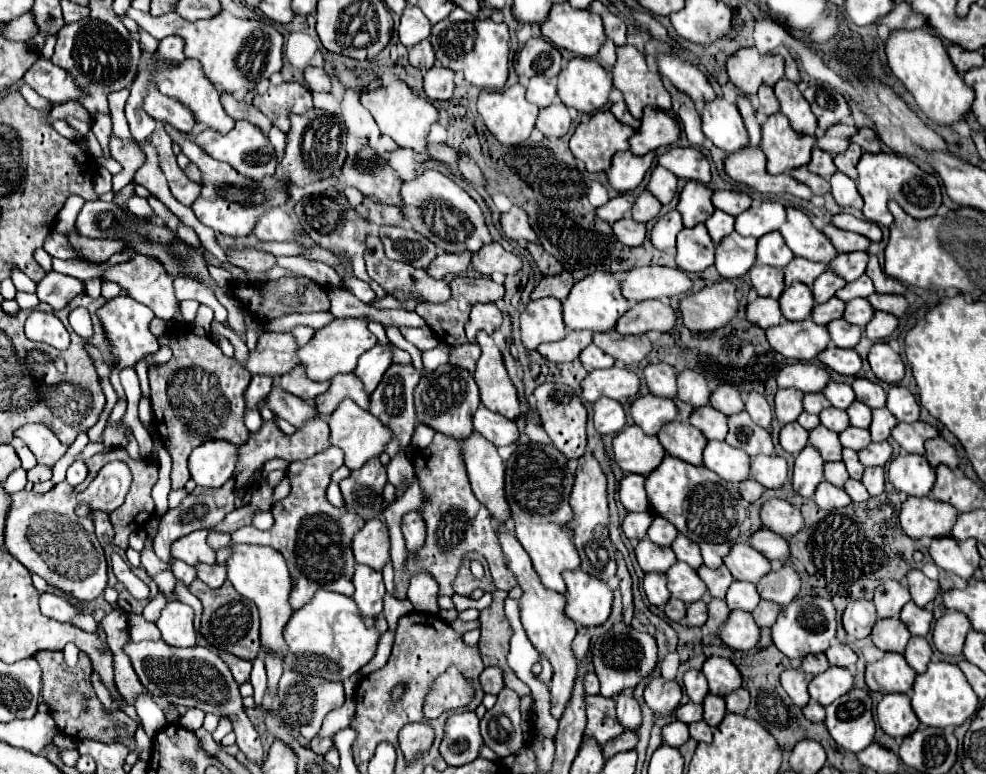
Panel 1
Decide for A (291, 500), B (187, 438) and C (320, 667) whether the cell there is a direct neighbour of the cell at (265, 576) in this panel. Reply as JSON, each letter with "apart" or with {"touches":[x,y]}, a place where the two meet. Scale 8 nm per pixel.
{"A":{"touches":[285,563]},"B":"apart","C":{"touches":[283,636]}}

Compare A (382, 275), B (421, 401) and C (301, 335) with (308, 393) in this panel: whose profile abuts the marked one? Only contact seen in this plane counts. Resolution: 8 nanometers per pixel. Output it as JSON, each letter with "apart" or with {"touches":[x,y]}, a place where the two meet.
{"A":"apart","B":"apart","C":"apart"}

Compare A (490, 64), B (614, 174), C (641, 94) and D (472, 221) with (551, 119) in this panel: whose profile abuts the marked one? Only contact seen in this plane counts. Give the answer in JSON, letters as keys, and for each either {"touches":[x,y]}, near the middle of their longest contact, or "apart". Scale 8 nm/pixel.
{"A":"apart","B":"apart","C":"apart","D":"apart"}

